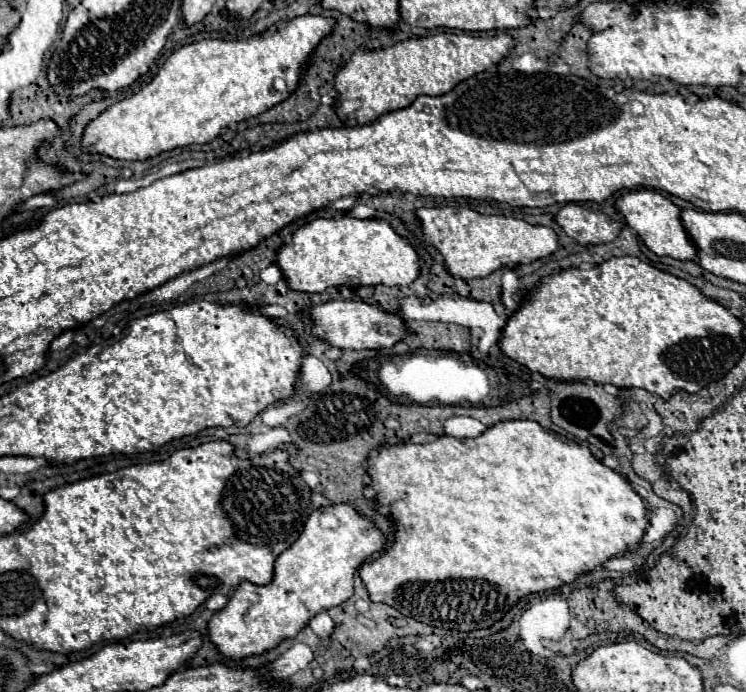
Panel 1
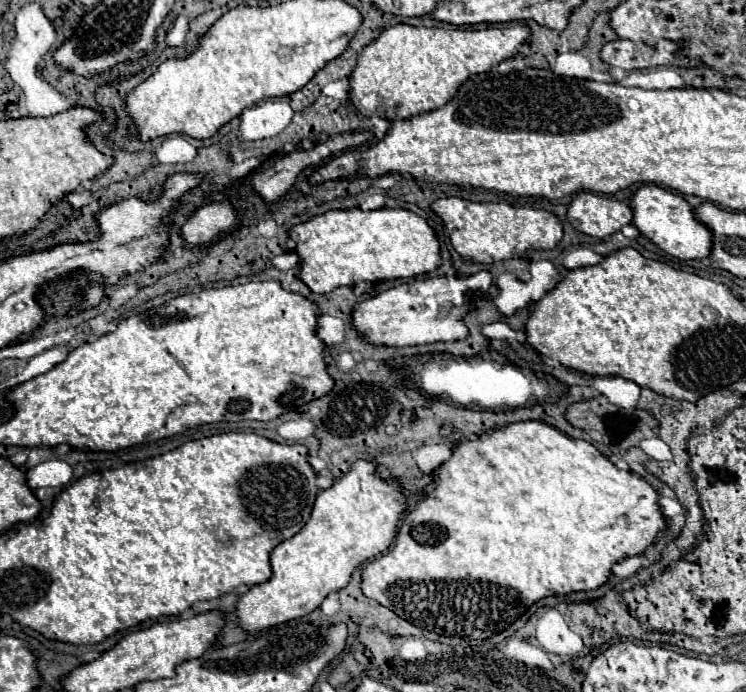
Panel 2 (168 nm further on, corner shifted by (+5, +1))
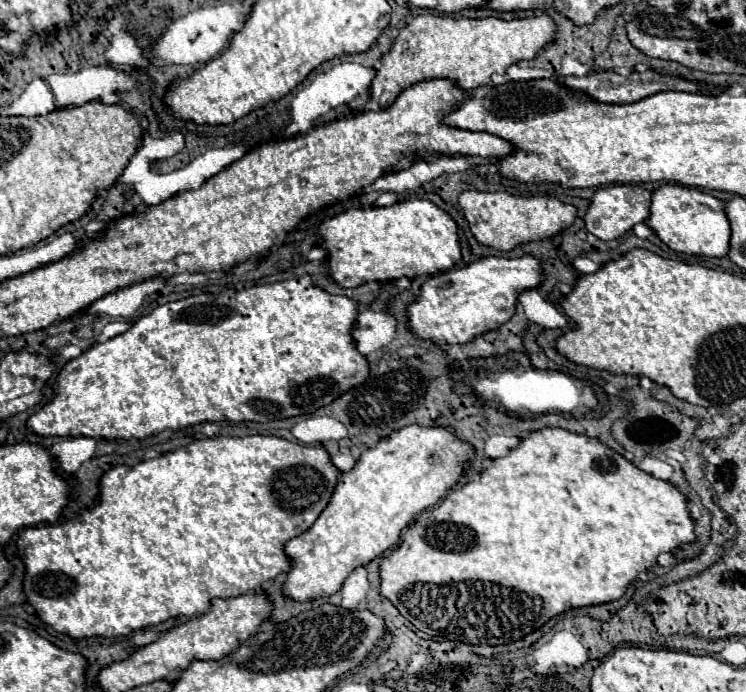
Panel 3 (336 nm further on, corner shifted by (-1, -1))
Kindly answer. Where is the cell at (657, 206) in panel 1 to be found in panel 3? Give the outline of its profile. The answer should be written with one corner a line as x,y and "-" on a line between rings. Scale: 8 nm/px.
664,184
652,196
648,226
676,252
698,256
726,256
730,250
730,222
724,212
724,202
698,188

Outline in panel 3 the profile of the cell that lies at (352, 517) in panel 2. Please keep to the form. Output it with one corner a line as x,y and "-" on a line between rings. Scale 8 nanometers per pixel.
410,424
382,438
374,448
366,450
360,456
350,472
344,472
340,476
338,486
318,520
304,534
292,538
286,544
286,554
292,560
292,570
284,582
284,594
292,596
294,600
310,600
316,596
336,594
344,580
354,572
354,568
368,564
390,546
396,546
402,528
406,528
414,516
432,508
446,494
446,490
450,490
460,480
462,472
472,466
472,458
472,444
458,438
454,428

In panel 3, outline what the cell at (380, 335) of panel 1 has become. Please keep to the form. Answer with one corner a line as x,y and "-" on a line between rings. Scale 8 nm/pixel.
532,254
522,258
486,256
464,268
436,274
420,288
420,298
408,306
410,330
436,344
464,344
510,320
516,312
520,292
536,288
542,276
542,262

